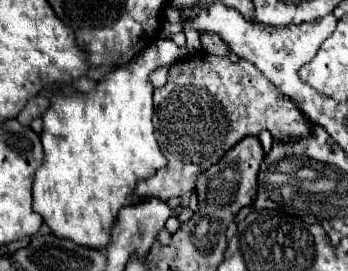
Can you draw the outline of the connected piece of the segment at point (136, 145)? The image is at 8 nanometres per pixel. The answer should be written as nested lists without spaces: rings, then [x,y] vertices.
[[[157,41],[157,47],[141,51],[129,65],[111,71],[93,93],[57,93],[51,97],[51,107],[43,115],[41,143],[45,149],[43,165],[35,173],[33,181],[33,211],[43,217],[51,233],[69,239],[77,245],[91,249],[105,249],[111,239],[111,227],[117,221],[119,209],[127,205],[143,203],[145,199],[135,197],[135,187],[139,181],[153,177],[159,169],[167,165],[157,139],[153,135],[153,87],[149,83],[149,73],[163,63],[175,63],[181,57],[181,49],[171,41]]]

